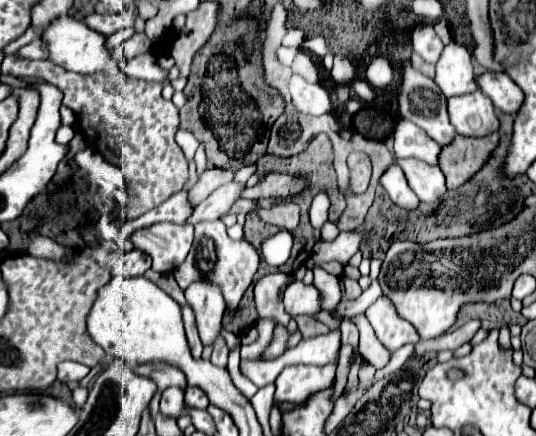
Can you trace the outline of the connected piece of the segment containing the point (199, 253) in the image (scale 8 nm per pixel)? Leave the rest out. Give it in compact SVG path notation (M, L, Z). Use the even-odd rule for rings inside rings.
M206 221L206 223L196 225L192 251L188 253L188 259L174 271L174 277L182 289L186 289L194 281L216 283L224 295L228 315L234 315L244 291L254 279L258 265L260 265L260 255L250 243L246 243L244 239L242 241L230 239L222 221Z

